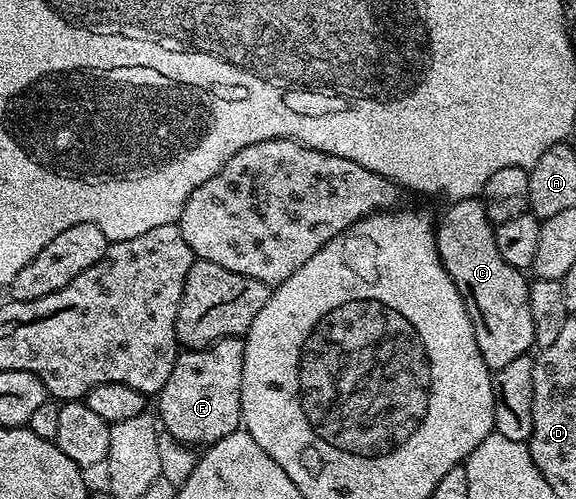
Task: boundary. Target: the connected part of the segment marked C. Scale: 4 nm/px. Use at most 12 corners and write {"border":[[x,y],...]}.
{"border":[[484,200],[452,202],[437,250],[496,371],[534,348],[530,282]]}

